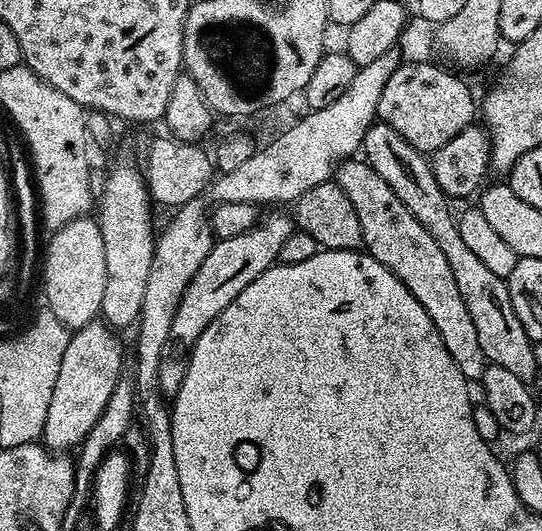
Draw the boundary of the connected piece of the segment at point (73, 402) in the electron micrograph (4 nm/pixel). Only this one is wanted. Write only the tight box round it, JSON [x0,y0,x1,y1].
[42,321,124,453]

